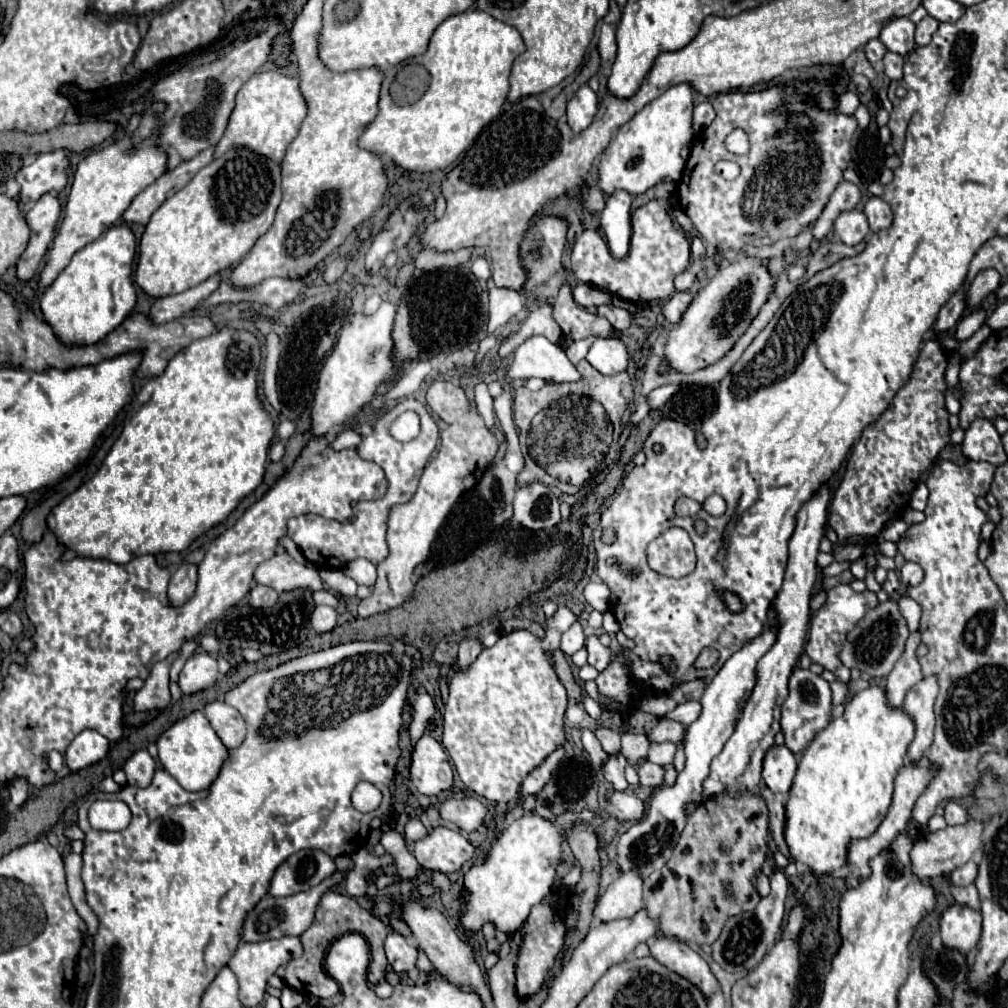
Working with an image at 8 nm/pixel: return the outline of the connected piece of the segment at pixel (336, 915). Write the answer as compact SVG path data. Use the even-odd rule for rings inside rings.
M326 891L318 903L318 909L316 909L316 919L314 923L300 935L300 941L302 941L302 947L304 947L304 953L302 957L298 959L292 959L288 965L286 965L286 975L284 975L284 981L300 991L300 993L312 993L316 997L334 997L338 993L338 983L326 973L324 969L324 957L330 949L330 945L346 935L346 933L360 933L368 945L370 945L370 965L368 965L368 981L372 985L376 985L380 981L380 977L384 977L384 971L386 971L386 955L384 955L384 939L386 939L386 933L388 933L388 927L376 917L372 915L370 911L366 911L364 907L360 907L356 903L356 899L348 897L348 895L342 895L338 891Z

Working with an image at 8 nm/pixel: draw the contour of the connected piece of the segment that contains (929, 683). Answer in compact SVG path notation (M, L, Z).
M928 675L920 679L904 699L904 711L914 719L916 737L908 747L910 761L920 761L926 749L932 745L934 735L934 699L938 697L938 677Z

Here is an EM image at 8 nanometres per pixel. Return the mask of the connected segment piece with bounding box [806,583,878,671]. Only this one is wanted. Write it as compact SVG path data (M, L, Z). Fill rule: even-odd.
M836 585L828 591L824 605L816 611L816 615L810 621L810 629L808 629L808 641L806 641L806 653L810 655L810 659L818 665L822 665L828 671L834 671L840 665L838 659L838 651L840 651L840 643L844 641L846 633L864 617L864 613L872 607L878 605L878 599L872 591L864 591L864 593L856 593L850 585Z

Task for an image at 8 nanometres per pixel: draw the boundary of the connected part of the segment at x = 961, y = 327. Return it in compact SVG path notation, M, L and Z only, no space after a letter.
M976 309L974 313L970 313L968 317L964 317L964 319L958 323L956 333L954 333L954 339L956 339L956 341L968 339L970 335L974 335L974 333L980 329L982 323L984 323L984 311L982 311L982 309Z

